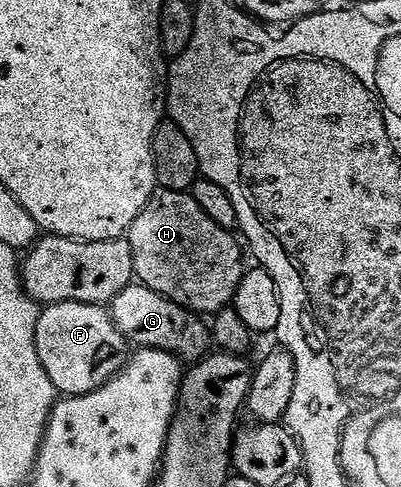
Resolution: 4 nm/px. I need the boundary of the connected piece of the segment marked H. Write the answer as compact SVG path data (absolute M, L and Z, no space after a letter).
M158 190L127 233L136 279L191 312L221 312L234 303L247 271L241 261L242 245L233 235L230 229L211 222L189 192Z

